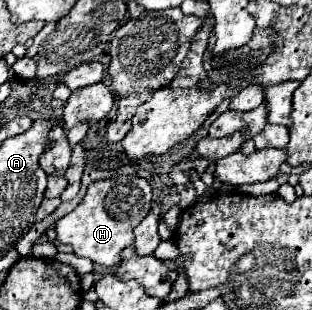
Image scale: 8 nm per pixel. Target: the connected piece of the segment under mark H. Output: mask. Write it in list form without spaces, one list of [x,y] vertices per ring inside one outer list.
[[[138,174],[108,178],[90,184],[84,200],[70,214],[56,222],[58,240],[62,244],[70,244],[76,256],[86,256],[94,264],[116,266],[120,264],[120,252],[134,244],[134,228],[150,212],[150,202],[150,184]]]

